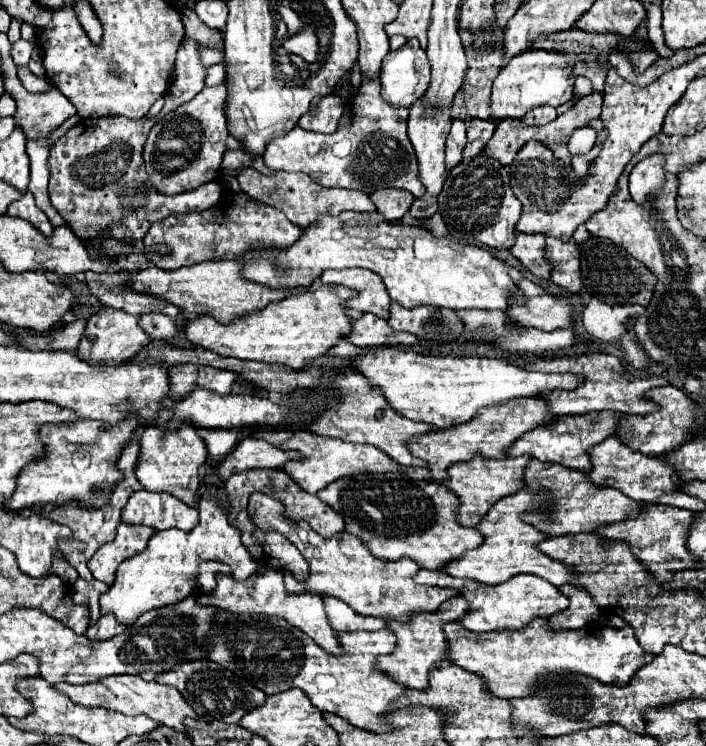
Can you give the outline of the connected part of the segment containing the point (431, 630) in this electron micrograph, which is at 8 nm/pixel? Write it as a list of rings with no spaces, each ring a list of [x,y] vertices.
[[[453,597],[451,601],[445,601],[445,605],[441,605],[439,611],[435,611],[435,613],[429,613],[429,615],[417,613],[415,619],[411,619],[411,623],[407,623],[407,625],[389,619],[387,627],[391,631],[395,631],[397,647],[391,655],[379,657],[379,669],[383,669],[385,673],[393,673],[391,677],[395,677],[395,681],[403,681],[411,689],[417,689],[417,691],[429,689],[431,669],[435,669],[439,663],[451,663],[449,661],[449,645],[443,635],[443,625],[463,619],[469,613],[467,609],[469,609],[469,605],[467,605],[465,597]]]

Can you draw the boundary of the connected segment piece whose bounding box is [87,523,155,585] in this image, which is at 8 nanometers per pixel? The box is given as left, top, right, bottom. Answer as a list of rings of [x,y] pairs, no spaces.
[[[119,523],[115,539],[101,545],[97,549],[97,553],[89,559],[89,563],[87,563],[89,571],[93,573],[95,579],[99,579],[99,581],[103,581],[107,585],[113,585],[117,567],[125,559],[145,551],[145,547],[147,547],[153,533],[155,533],[155,529],[147,527],[147,525]]]

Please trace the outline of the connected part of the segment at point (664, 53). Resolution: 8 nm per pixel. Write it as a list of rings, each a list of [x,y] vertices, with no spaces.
[[[647,3],[645,5],[647,9],[647,35],[651,39],[651,43],[655,45],[655,49],[659,51],[661,57],[671,57],[673,51],[665,45],[665,39],[663,39],[663,31],[661,31],[661,7],[659,3]]]

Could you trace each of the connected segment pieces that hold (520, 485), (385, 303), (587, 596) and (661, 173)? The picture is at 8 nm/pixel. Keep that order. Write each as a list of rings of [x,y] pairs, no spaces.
[[[521,455],[521,457],[507,457],[503,461],[483,461],[481,457],[475,457],[475,461],[467,461],[467,463],[459,463],[459,465],[451,465],[449,469],[449,479],[445,481],[445,485],[459,495],[461,499],[461,507],[459,507],[459,523],[467,525],[467,527],[475,527],[487,513],[489,509],[507,495],[513,495],[521,489],[525,489],[525,469],[527,463],[531,461],[531,455]]]
[[[343,269],[343,271],[323,271],[321,273],[323,285],[343,285],[349,289],[359,289],[359,297],[351,301],[351,309],[373,313],[377,317],[389,317],[389,293],[373,271],[367,269]]]
[[[561,585],[559,591],[567,595],[571,603],[567,609],[549,619],[549,625],[553,629],[581,629],[601,617],[603,611],[595,605],[595,599],[587,589],[575,585]]]
[[[655,153],[639,161],[629,175],[629,191],[635,203],[645,205],[651,201],[655,191],[661,191],[665,185],[665,159],[667,155]]]

